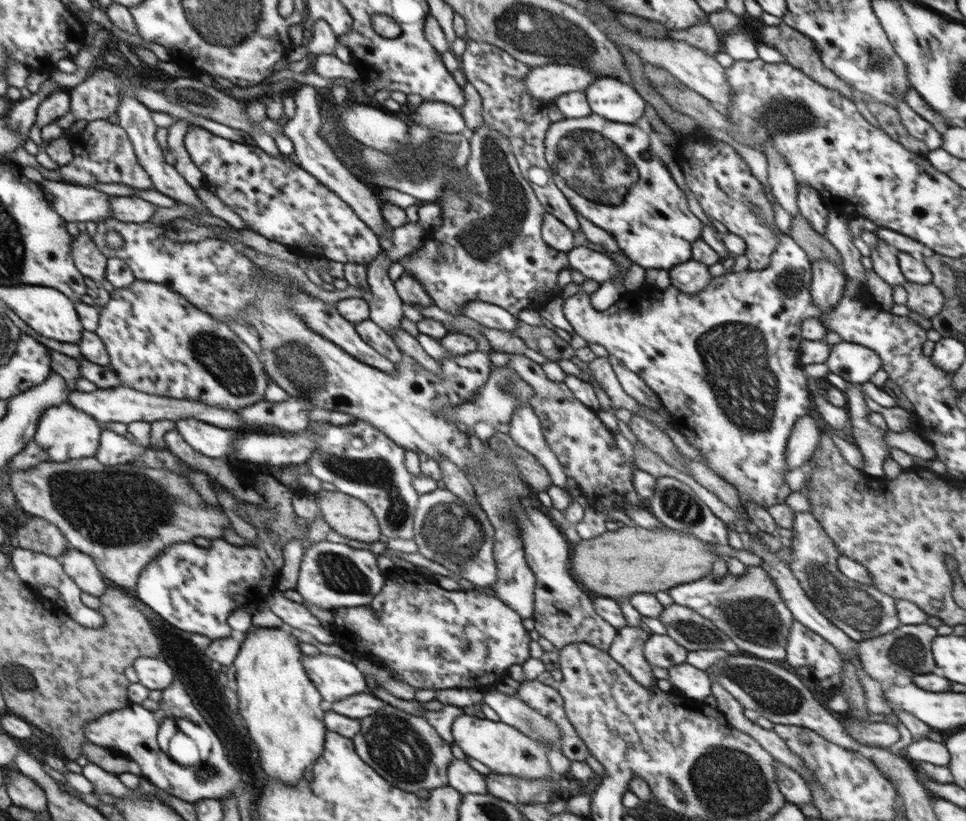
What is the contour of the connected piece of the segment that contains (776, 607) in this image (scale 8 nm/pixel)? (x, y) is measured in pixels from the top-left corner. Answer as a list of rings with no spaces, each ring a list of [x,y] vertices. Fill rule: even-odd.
[[[748,566],[745,575],[727,573],[720,581],[713,575],[680,584],[668,592],[674,603],[687,606],[712,621],[716,628],[732,639],[740,653],[747,652],[759,659],[786,660],[788,632],[795,619],[780,596],[775,580],[764,568]]]

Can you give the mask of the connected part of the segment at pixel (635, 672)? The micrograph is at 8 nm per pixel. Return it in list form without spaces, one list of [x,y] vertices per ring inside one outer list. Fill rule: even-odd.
[[[620,628],[607,653],[623,666],[636,682],[648,688],[655,687],[657,679],[652,674],[651,666],[643,653],[646,639],[646,634],[640,628]]]

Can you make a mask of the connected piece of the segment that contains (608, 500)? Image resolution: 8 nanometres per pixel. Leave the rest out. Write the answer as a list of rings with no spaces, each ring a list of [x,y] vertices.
[[[510,353],[507,367],[513,368],[514,372],[534,389],[533,396],[529,398],[529,404],[542,425],[543,437],[552,452],[556,454],[556,458],[560,461],[564,472],[578,483],[577,488],[582,491],[586,498],[588,509],[584,512],[583,520],[575,525],[575,530],[578,531],[580,539],[592,539],[598,534],[604,534],[607,530],[606,522],[609,521],[608,516],[606,516],[608,512],[613,510],[626,512],[628,509],[645,508],[642,498],[636,494],[634,484],[632,484],[633,464],[622,457],[622,452],[616,445],[615,436],[598,417],[597,412],[580,402],[564,381],[550,380],[546,377],[541,364],[532,361],[523,354]]]

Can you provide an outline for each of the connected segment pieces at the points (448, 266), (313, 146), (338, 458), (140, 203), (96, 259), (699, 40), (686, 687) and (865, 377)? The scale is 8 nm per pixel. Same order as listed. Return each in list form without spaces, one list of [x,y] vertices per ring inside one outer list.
[[[483,124],[472,131],[469,142],[471,154],[464,171],[472,182],[470,190],[473,195],[465,201],[454,189],[442,191],[441,223],[428,232],[415,252],[398,261],[403,264],[405,272],[411,272],[416,280],[420,280],[433,304],[452,316],[460,315],[461,308],[474,301],[495,304],[517,316],[520,310],[538,308],[558,294],[558,274],[569,268],[569,260],[567,253],[548,246],[541,237],[546,212],[533,188],[522,176],[510,141],[501,132]]]
[[[303,84],[293,97],[297,109],[290,120],[283,122],[283,134],[294,144],[299,167],[312,174],[320,181],[320,184],[335,192],[348,206],[351,206],[356,216],[359,216],[360,220],[363,220],[380,238],[380,244],[383,243],[382,240],[390,239],[392,228],[387,228],[388,224],[381,215],[375,191],[359,181],[349,170],[349,166],[338,159],[336,154],[328,148],[328,144],[318,136],[321,127],[321,107],[318,105],[318,98],[316,98],[316,88]]]
[[[356,418],[347,425],[319,426],[311,424],[300,434],[323,428],[323,436],[315,440],[315,450],[307,460],[309,470],[320,481],[334,485],[339,492],[366,503],[378,520],[381,534],[389,539],[413,540],[414,514],[420,496],[412,486],[414,475],[404,466],[404,452],[399,444],[366,420]]]
[[[134,196],[112,197],[111,218],[126,223],[146,223],[158,206]]]
[[[87,231],[77,235],[75,243],[71,244],[71,247],[76,268],[79,268],[84,276],[102,284],[105,279],[108,258],[98,250]]]
[[[709,21],[694,24],[694,26],[688,27],[686,30],[676,30],[668,38],[674,39],[674,41],[684,41],[710,56],[722,52],[720,34],[716,33]]]
[[[686,662],[667,668],[668,678],[676,693],[703,700],[711,693],[711,679],[708,672]]]
[[[846,341],[830,346],[830,354],[825,363],[829,372],[834,372],[857,386],[869,382],[882,369],[881,358],[874,350]]]

